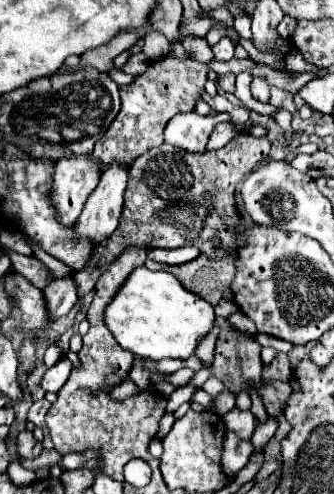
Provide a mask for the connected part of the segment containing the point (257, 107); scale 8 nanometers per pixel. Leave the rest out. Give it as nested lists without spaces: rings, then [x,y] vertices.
[[[240,72],[240,74],[236,76],[236,92],[234,92],[234,96],[236,96],[248,110],[254,110],[254,112],[258,112],[258,114],[270,116],[276,108],[270,106],[270,104],[262,104],[262,102],[258,102],[258,100],[252,100],[250,80],[252,80],[250,72]]]

